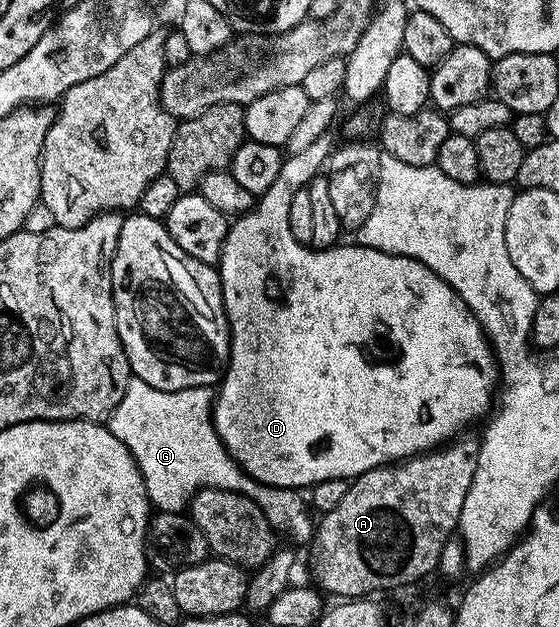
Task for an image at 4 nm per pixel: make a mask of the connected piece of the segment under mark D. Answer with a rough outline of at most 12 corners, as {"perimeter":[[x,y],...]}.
{"perimeter":[[283,159],[216,265],[214,429],[270,488],[491,411],[483,325],[421,262],[308,250]]}

